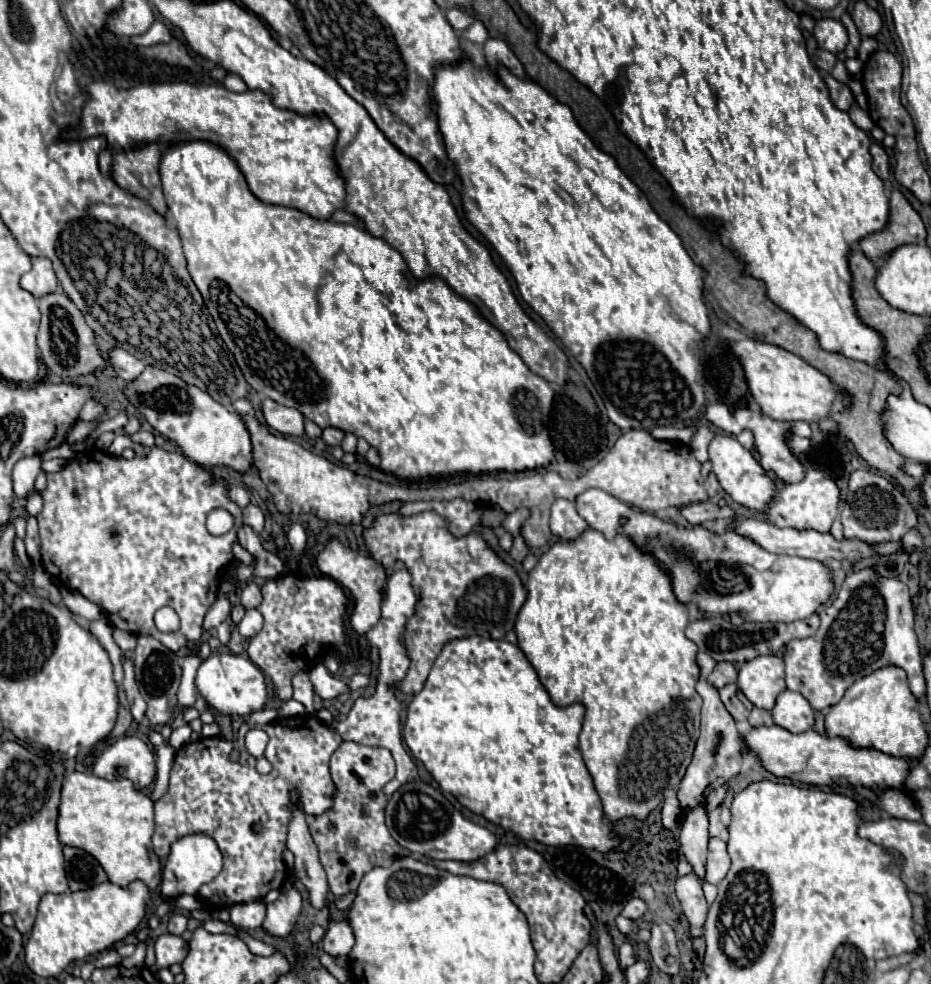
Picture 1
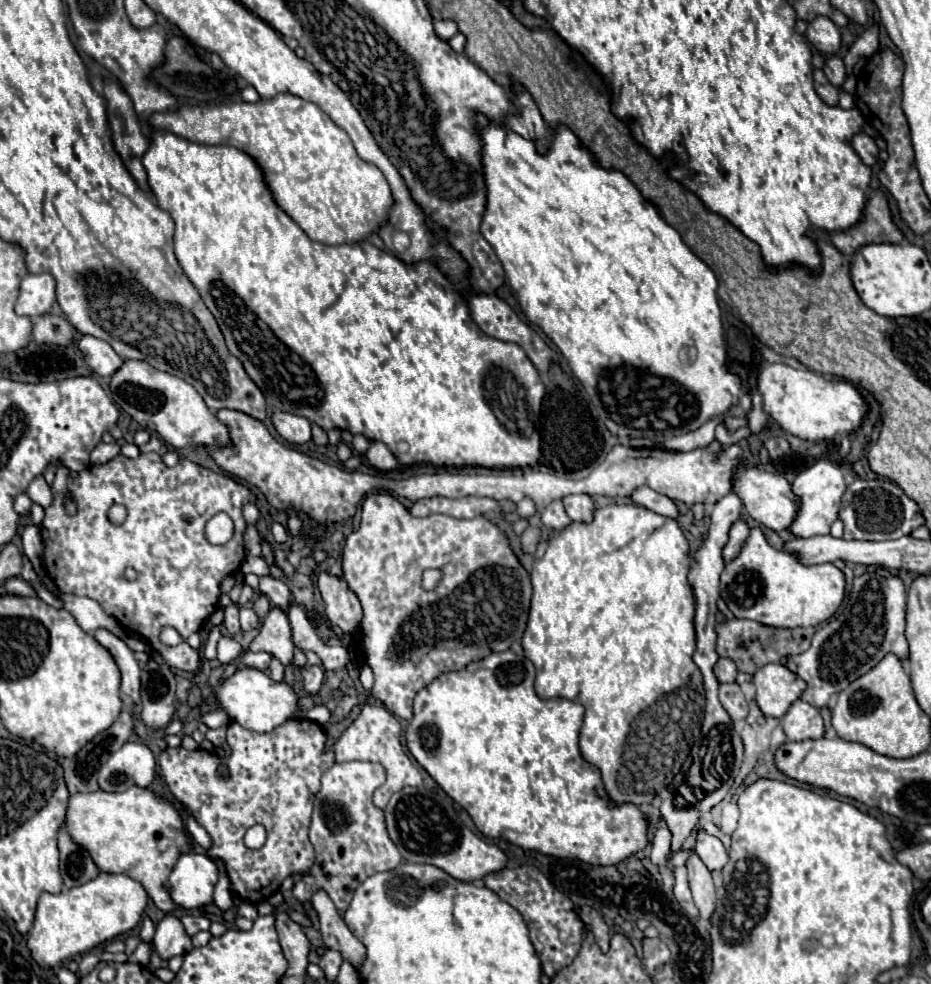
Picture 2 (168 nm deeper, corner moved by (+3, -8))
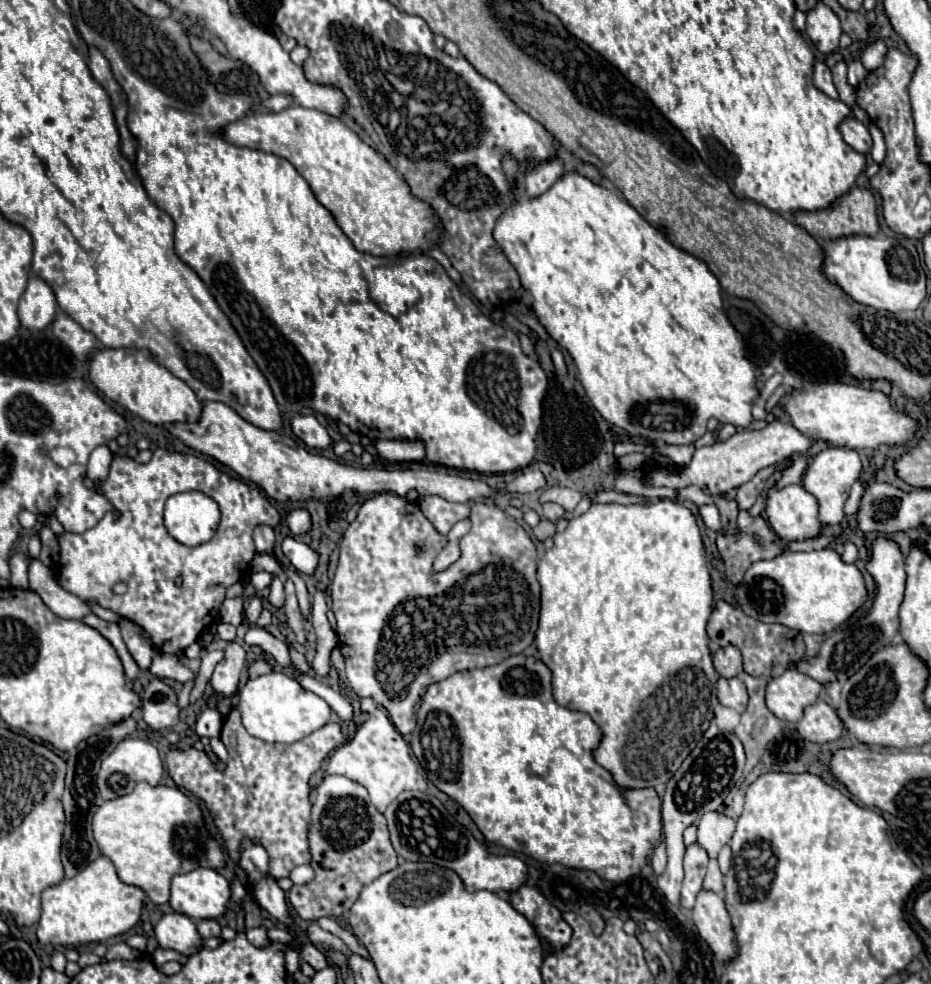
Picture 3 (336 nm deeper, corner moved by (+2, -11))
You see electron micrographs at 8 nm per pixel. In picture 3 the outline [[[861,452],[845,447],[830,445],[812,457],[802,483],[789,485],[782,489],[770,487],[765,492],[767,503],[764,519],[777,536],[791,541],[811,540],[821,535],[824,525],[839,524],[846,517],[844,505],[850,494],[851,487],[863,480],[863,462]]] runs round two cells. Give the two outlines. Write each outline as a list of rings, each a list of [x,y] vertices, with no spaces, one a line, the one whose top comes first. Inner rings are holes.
[[[830,445],[821,450],[817,456],[812,457],[804,476],[802,476],[802,486],[817,497],[819,502],[819,518],[823,525],[833,525],[842,522],[846,517],[844,505],[850,494],[851,487],[857,481],[863,480],[863,462],[861,462],[861,452],[845,447],[835,447]]]
[[[802,483],[789,485],[782,489],[770,487],[765,492],[767,503],[764,511],[764,519],[770,523],[770,528],[777,536],[791,541],[811,540],[821,535],[823,523],[819,518],[819,502],[814,494],[807,492]]]

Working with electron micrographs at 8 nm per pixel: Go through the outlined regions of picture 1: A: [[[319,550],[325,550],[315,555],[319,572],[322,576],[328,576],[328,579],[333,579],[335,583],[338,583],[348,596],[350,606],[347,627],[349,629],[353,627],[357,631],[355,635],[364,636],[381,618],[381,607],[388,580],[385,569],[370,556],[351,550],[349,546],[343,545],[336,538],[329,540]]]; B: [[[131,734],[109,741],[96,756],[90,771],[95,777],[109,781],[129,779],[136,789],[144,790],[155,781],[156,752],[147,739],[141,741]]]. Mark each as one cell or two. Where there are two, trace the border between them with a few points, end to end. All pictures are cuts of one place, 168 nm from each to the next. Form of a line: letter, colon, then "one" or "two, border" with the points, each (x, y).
A: one
B: one

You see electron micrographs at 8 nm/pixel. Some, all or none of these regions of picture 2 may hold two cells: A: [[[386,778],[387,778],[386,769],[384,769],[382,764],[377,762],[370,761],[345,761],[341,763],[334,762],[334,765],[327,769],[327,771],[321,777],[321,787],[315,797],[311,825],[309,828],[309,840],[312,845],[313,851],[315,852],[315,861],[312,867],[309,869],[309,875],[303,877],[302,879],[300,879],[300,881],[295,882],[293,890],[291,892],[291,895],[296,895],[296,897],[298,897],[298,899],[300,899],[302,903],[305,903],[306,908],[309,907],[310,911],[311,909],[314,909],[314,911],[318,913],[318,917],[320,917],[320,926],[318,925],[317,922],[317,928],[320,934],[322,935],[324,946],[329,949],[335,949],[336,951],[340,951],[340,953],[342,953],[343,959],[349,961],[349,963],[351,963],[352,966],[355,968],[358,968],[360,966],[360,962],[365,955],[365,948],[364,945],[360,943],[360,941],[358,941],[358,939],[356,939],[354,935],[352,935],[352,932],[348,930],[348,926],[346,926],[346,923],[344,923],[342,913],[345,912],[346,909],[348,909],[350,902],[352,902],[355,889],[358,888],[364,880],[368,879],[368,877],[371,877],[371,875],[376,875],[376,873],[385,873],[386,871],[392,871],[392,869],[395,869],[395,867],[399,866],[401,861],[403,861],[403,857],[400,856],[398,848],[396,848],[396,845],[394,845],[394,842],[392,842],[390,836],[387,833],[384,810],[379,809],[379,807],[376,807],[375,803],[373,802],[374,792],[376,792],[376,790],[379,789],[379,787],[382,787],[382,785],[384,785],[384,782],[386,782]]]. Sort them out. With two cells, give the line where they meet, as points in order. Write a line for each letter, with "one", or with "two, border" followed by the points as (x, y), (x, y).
A: two, border (309, 907), (308, 901), (311, 893), (321, 888), (341, 913)

